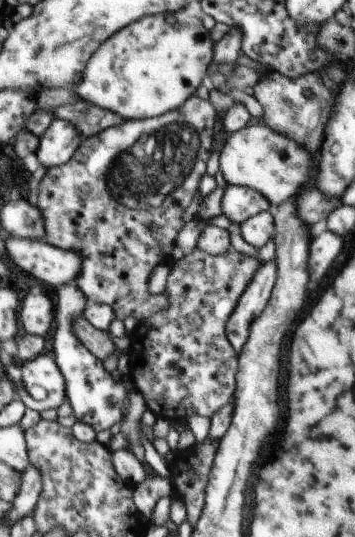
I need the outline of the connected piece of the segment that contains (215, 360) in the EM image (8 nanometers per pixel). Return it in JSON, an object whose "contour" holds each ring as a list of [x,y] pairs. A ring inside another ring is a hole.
{"contour":[[[232,247],[223,255],[209,255],[196,248],[170,264],[171,271],[166,283],[168,309],[146,317],[128,335],[131,340],[128,377],[156,419],[166,418],[176,422],[194,415],[211,419],[226,403],[233,401],[238,358],[234,347],[228,342],[225,328],[246,287],[261,269],[261,261],[257,257],[238,253]]]}

